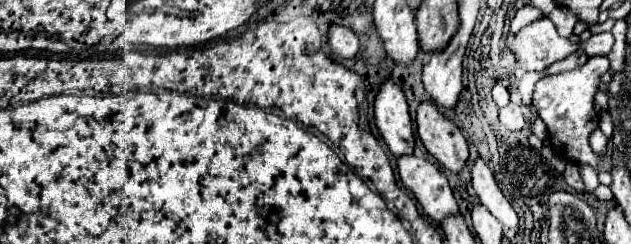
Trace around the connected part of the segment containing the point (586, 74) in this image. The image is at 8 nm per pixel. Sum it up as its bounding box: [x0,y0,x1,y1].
[533,57,611,169]

